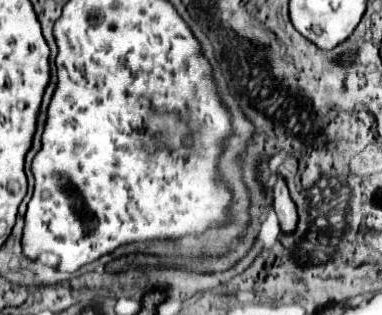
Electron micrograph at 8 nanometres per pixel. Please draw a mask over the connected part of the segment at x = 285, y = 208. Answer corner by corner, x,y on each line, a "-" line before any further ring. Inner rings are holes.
278,178
272,186
272,196
274,196
274,212
278,216
280,228
284,234
294,234
296,224
298,224
298,214
296,214
296,204
292,202
286,182
282,178

